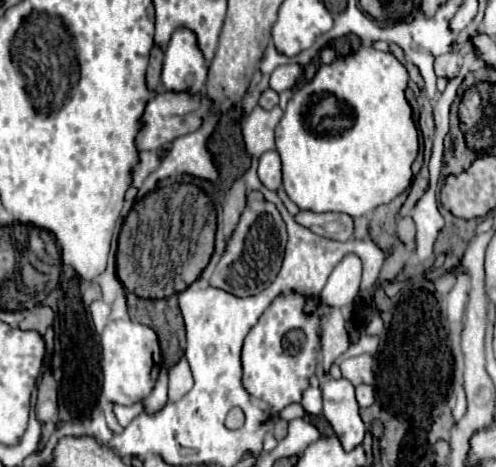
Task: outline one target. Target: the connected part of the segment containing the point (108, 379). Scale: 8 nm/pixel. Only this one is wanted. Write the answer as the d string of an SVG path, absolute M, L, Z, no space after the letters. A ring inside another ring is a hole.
M111 321L101 335L103 347L103 395L109 403L133 405L143 403L155 387L161 369L161 351L157 335L151 327L133 321Z

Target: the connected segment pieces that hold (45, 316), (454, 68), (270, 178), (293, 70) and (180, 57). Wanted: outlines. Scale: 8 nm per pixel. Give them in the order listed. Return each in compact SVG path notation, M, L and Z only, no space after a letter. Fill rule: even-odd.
M37 307L29 317L25 317L19 327L23 331L37 331L39 335L45 335L47 327L53 323L53 311L49 307Z
M453 47L453 51L449 51L449 55L437 57L437 61L435 61L435 75L437 75L437 77L445 77L445 79L449 79L449 81L451 81L453 77L457 77L457 73L459 73L457 57L459 57L459 53L455 51L455 47Z
M267 151L259 157L259 179L261 183L271 189L277 191L281 187L281 159L275 151Z
M291 63L291 65L281 65L281 67L277 67L277 69L271 73L269 87L271 87L273 91L277 91L277 93L281 93L281 91L285 91L285 89L291 89L291 87L295 85L295 81L297 81L297 77L299 77L301 71L303 71L301 65L295 65L295 63Z
M177 29L165 49L161 81L167 91L187 91L199 95L205 87L205 59L195 43L195 35L187 29Z

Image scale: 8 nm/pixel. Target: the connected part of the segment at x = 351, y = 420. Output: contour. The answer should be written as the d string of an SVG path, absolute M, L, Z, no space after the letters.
M331 373L319 375L319 387L323 393L323 417L331 423L335 435L341 439L343 449L351 451L363 441L365 433L353 393L355 387L345 377L333 379Z

